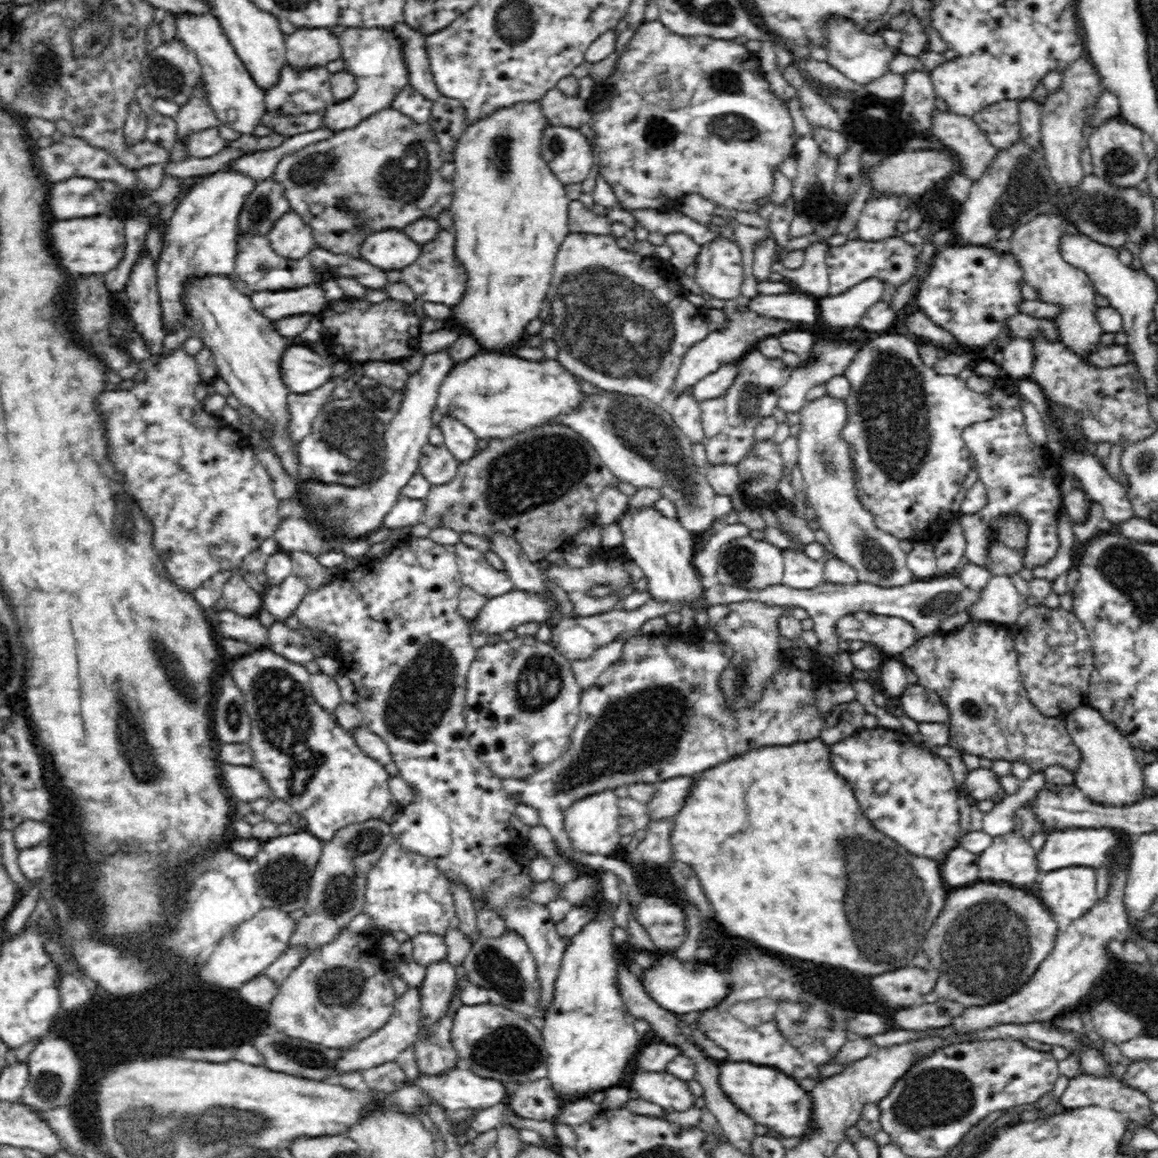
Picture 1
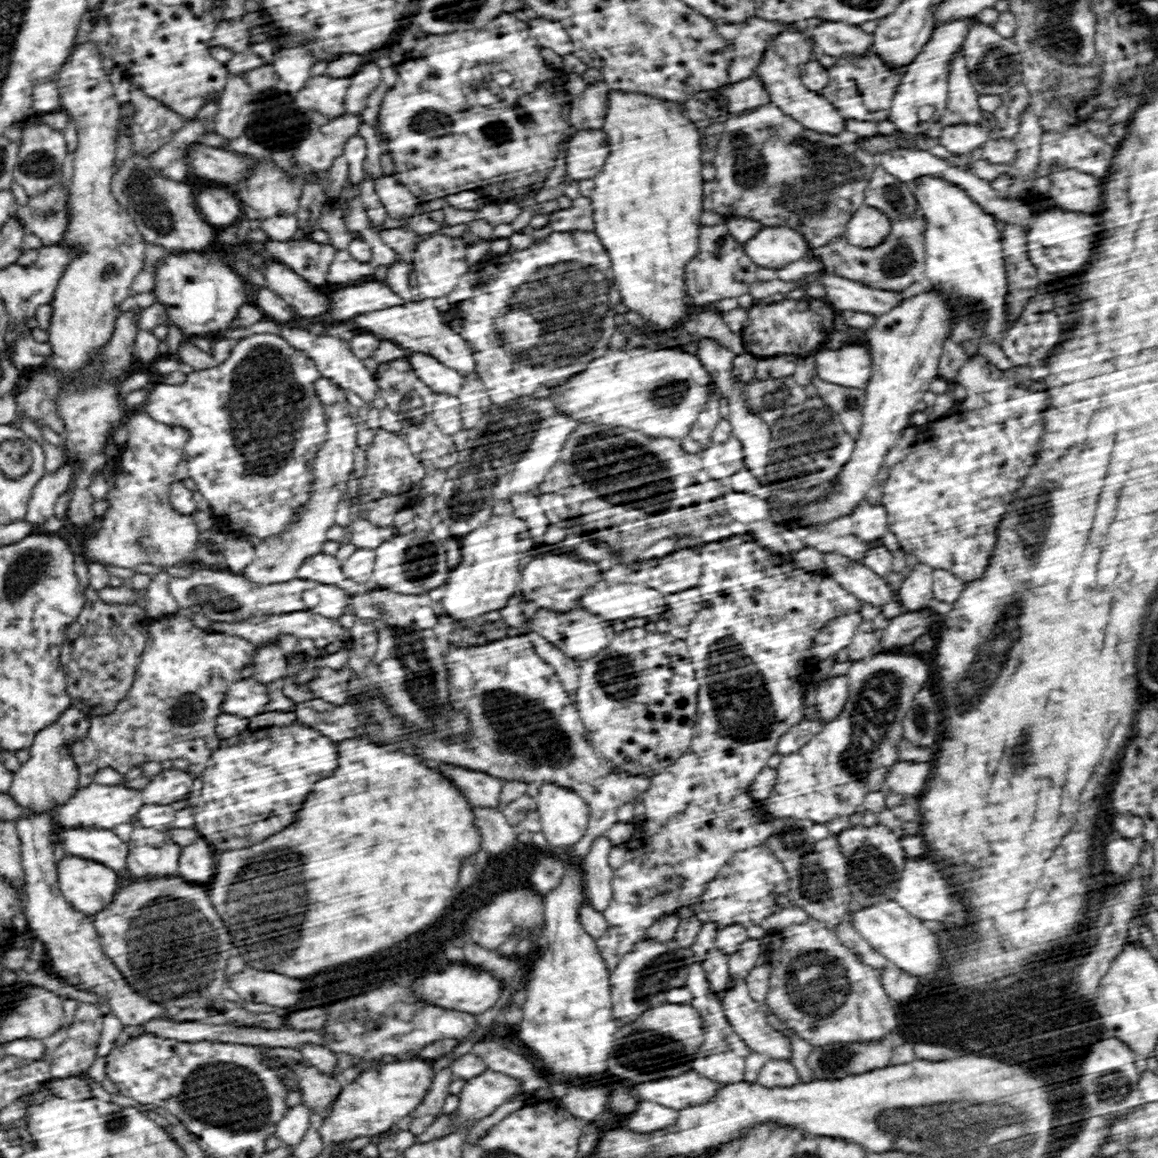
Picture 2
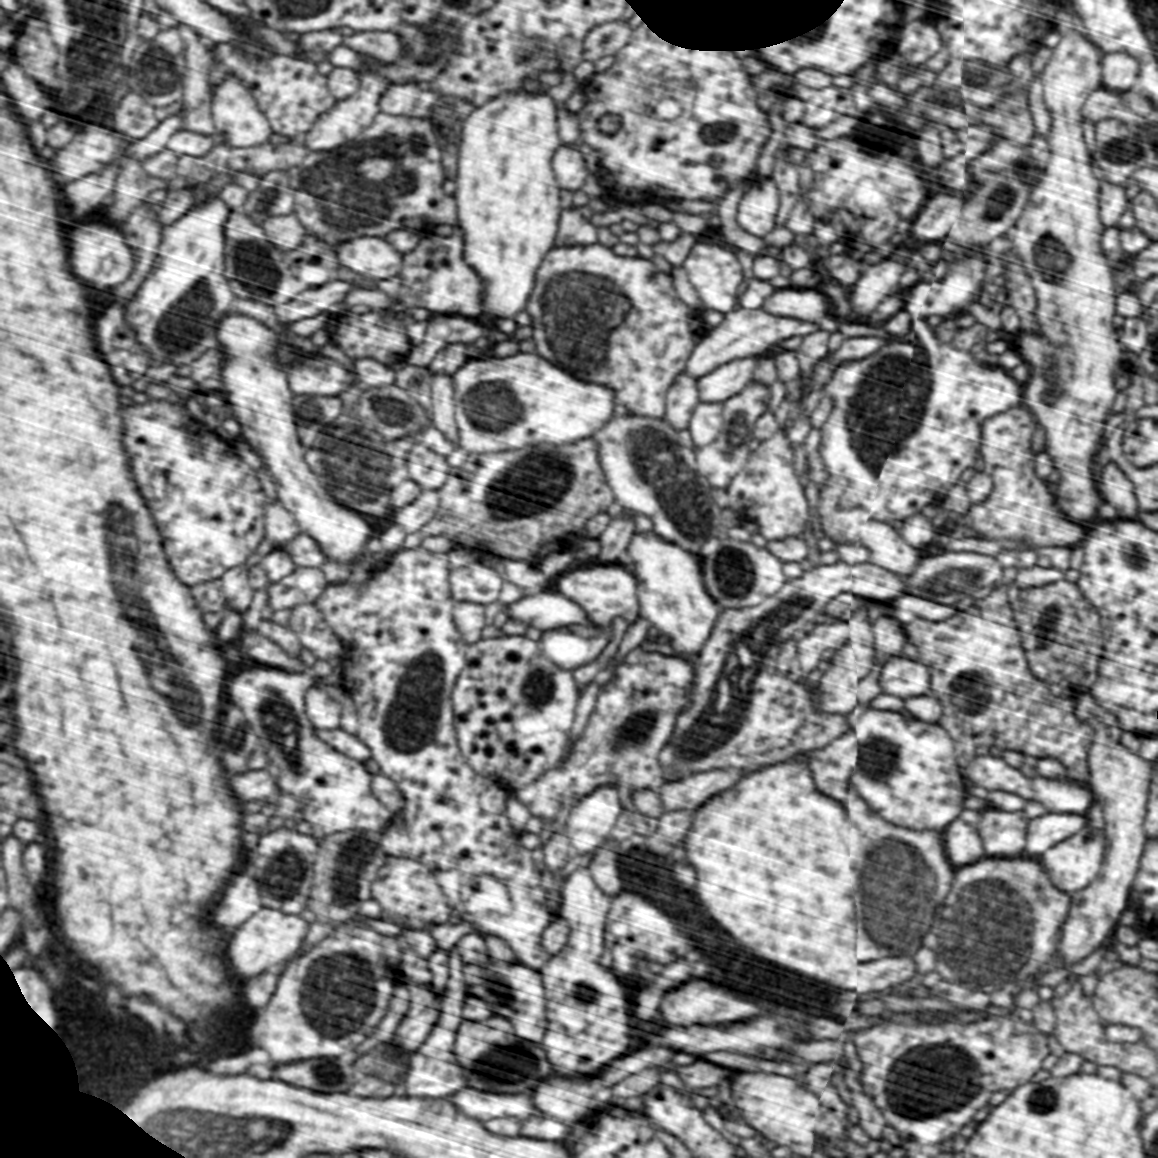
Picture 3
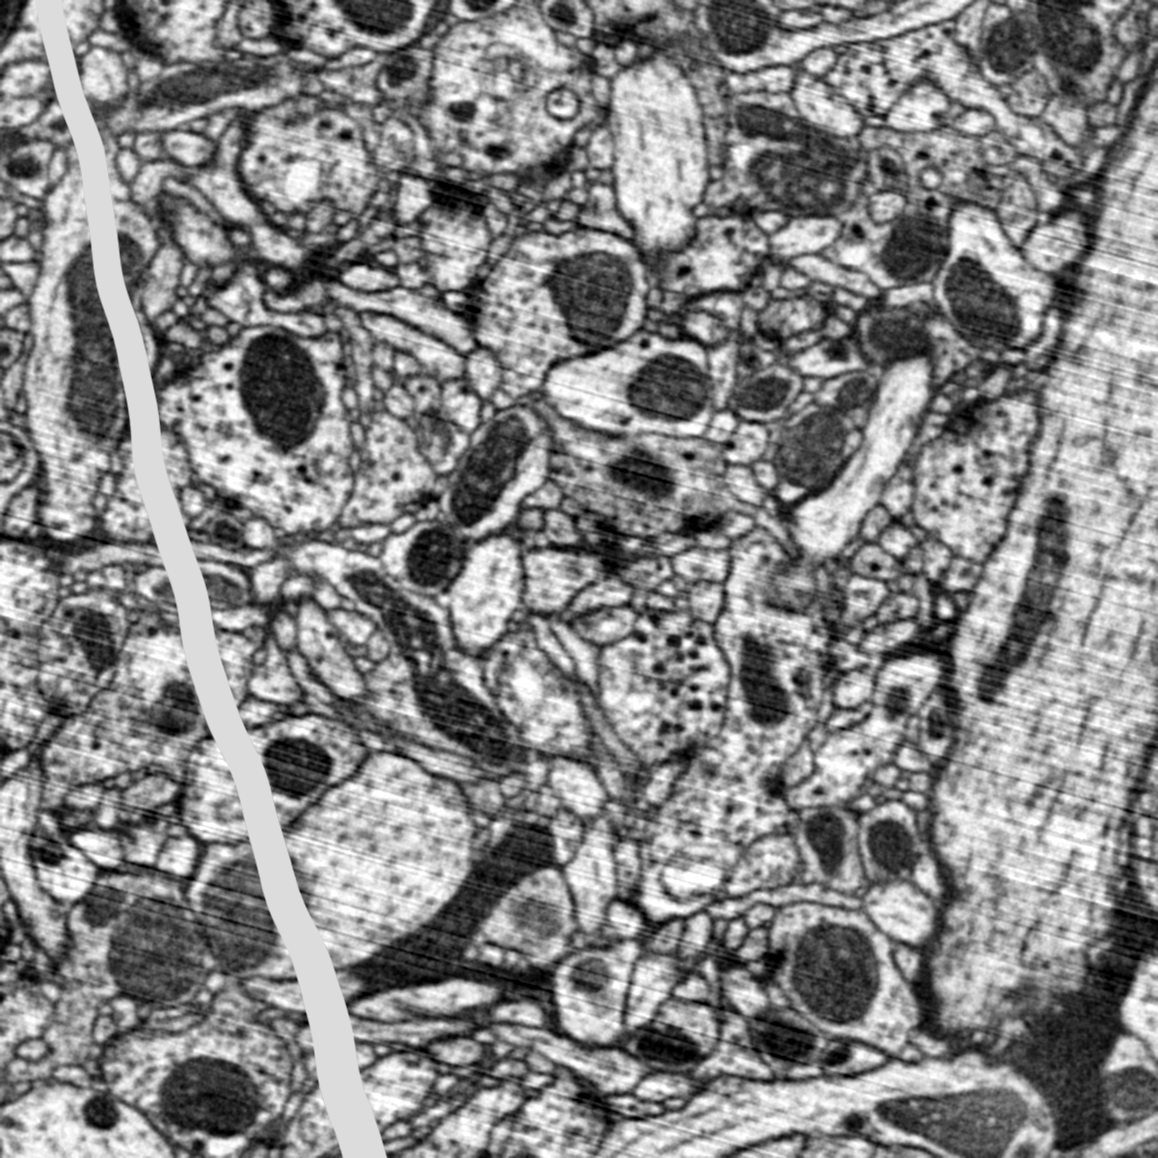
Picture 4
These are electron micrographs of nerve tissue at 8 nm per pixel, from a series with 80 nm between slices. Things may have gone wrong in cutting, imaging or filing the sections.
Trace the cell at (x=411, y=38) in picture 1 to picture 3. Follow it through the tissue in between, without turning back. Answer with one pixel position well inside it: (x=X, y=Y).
(x=387, y=46)

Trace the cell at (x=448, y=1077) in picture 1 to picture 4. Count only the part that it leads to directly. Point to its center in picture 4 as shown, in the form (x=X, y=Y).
(x=656, y=1087)

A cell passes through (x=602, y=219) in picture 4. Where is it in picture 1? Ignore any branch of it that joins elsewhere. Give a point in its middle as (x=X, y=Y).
(x=582, y=220)

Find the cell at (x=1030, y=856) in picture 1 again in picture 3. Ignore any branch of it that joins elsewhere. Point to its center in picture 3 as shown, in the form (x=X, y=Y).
(x=1003, y=834)

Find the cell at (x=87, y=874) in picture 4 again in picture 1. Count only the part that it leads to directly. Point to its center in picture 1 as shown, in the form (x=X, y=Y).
(x=1070, y=893)

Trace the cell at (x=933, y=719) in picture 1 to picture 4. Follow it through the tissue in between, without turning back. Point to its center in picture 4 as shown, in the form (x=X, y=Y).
(x=272, y=683)

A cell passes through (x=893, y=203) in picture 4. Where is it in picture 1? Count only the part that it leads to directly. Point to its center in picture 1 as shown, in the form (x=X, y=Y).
(x=292, y=238)

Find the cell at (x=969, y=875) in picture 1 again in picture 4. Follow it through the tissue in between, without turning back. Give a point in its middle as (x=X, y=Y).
(x=178, y=857)

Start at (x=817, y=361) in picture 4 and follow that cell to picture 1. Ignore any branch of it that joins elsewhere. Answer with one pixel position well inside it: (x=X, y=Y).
(x=303, y=371)

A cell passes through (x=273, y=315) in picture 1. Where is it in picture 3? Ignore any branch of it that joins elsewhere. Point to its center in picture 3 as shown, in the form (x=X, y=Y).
(x=311, y=303)

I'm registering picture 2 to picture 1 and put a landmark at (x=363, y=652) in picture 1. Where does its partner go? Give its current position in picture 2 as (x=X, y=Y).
(x=794, y=652)

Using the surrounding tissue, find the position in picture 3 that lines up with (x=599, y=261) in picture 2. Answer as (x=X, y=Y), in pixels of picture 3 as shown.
(x=556, y=275)

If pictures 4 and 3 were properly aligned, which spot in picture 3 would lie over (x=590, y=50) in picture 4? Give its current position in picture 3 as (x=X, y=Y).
(x=580, y=68)

